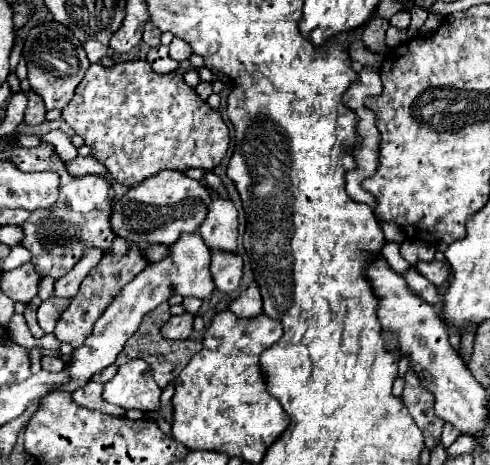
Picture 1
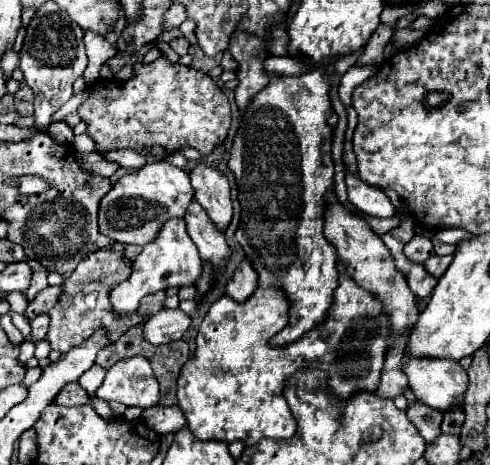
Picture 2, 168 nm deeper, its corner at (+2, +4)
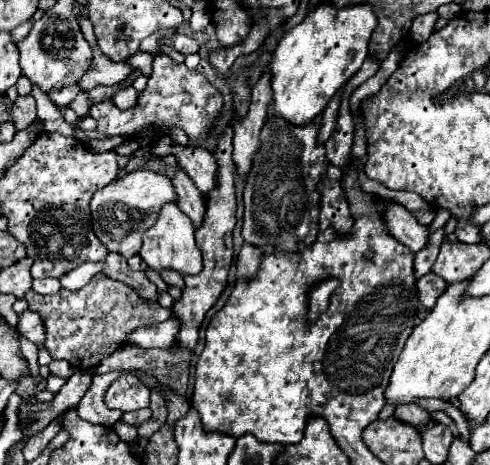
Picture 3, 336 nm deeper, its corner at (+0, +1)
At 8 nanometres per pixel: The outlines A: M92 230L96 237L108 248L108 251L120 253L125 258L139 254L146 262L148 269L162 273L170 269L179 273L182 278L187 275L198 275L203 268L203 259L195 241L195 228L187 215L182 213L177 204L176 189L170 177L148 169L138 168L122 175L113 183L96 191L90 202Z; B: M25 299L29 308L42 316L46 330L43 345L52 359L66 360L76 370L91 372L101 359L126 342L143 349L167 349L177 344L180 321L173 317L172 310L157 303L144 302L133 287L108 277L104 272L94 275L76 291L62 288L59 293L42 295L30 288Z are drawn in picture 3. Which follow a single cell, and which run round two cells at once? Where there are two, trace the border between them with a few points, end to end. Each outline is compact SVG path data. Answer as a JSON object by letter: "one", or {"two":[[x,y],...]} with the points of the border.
{"A":{"two":[[176,203],[167,202],[159,210],[155,222],[142,235],[139,254]]},"B":{"two":[[172,317],[170,316],[156,324],[136,328],[127,337],[127,341]]}}

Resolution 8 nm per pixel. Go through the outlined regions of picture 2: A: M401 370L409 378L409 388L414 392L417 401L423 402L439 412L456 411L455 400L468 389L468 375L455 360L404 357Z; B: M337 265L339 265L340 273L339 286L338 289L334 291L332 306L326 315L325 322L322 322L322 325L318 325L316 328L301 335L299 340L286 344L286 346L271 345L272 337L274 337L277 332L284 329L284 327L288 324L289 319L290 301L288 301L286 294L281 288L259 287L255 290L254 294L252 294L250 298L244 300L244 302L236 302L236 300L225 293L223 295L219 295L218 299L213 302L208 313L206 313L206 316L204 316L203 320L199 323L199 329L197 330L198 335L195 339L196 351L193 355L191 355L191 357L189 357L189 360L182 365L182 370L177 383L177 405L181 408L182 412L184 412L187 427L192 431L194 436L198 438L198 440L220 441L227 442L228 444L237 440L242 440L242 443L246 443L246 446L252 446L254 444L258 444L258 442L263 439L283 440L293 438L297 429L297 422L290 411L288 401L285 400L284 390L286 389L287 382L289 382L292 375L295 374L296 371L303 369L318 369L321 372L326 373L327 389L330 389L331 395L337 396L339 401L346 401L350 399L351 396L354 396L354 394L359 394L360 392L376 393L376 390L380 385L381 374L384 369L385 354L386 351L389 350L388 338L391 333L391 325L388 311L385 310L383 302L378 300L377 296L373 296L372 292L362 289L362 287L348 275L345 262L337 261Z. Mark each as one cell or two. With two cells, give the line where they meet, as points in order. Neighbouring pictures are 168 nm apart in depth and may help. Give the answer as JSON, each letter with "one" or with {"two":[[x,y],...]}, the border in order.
{"A":"one","B":"one"}

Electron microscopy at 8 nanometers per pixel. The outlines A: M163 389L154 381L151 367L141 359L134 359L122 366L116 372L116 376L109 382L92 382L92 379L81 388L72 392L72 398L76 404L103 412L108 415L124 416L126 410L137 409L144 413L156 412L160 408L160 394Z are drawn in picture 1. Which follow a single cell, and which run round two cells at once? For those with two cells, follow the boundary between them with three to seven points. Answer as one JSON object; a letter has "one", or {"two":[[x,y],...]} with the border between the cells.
{"A":{"two":[[104,384],[101,395],[110,403],[126,409]]}}

